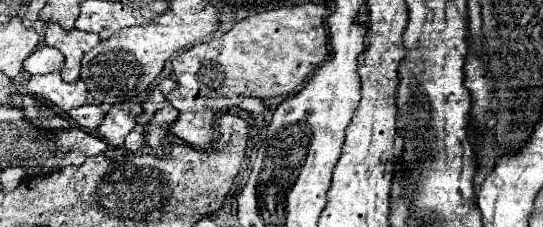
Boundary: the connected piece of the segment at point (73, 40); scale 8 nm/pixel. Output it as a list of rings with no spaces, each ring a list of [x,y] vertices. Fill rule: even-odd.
[[[48,24],[44,40],[46,40],[46,46],[58,48],[66,56],[62,80],[64,82],[76,82],[80,78],[80,62],[82,62],[84,54],[100,42],[100,36],[80,32],[80,30],[64,32],[58,24]]]

